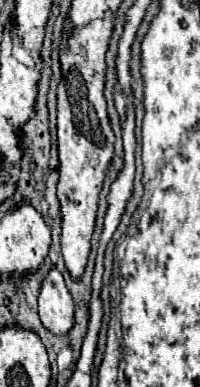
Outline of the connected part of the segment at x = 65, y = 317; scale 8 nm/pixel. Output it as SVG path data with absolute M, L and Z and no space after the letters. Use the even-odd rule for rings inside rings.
M55 267L43 281L39 295L39 315L43 327L53 335L65 335L73 327L73 299L65 287L63 275Z

